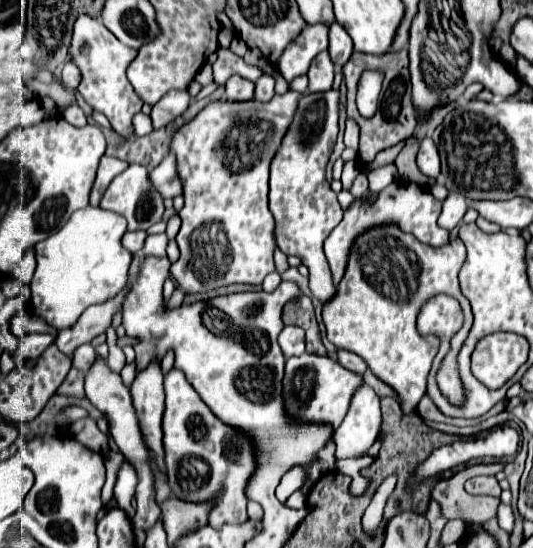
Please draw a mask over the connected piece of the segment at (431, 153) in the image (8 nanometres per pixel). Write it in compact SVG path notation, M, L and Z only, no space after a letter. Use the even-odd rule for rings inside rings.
M425 137L421 141L421 149L417 155L417 165L427 177L437 177L439 175L439 153L431 137Z

